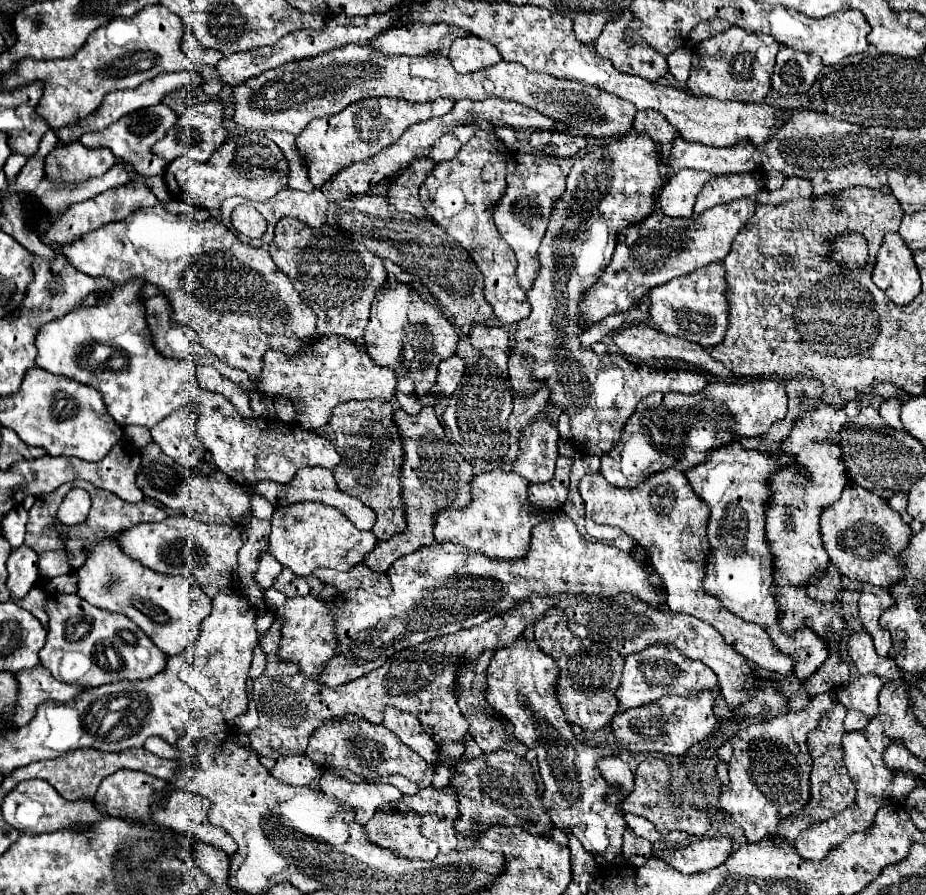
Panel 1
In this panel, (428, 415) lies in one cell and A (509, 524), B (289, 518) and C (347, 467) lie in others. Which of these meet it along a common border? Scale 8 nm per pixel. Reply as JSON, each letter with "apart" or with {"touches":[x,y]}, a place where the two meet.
{"A":{"touches":[453,509]},"B":{"touches":[369,552]},"C":{"touches":[399,478]}}

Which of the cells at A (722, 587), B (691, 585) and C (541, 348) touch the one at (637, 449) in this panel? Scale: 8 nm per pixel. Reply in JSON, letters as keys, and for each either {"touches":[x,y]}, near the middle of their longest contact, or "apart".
{"A":{"touches":[710,454]},"B":{"touches":[639,483]},"C":{"touches":[644,398]}}

